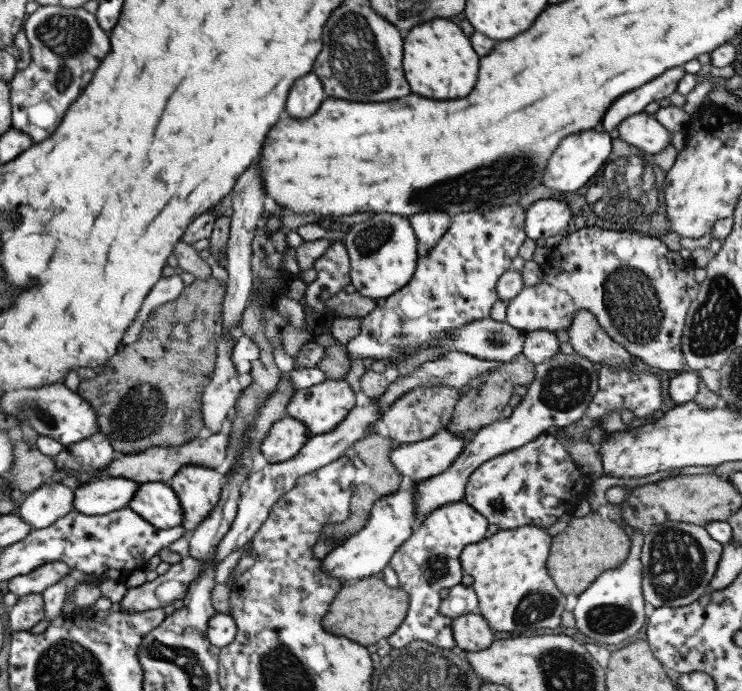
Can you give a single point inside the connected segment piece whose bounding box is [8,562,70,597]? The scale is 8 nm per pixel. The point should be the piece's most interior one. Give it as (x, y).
(47, 575)

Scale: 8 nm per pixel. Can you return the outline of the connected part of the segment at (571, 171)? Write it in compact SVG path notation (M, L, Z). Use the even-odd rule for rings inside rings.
M602 124L594 129L581 131L564 138L548 159L541 184L561 193L579 190L606 164L606 159L612 152L612 141L610 133L604 131Z

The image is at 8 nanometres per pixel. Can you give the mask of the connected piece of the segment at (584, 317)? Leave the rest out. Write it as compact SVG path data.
M588 310L575 312L568 325L568 335L575 352L590 362L600 362L616 368L632 367L637 362L621 344L608 336L594 314Z

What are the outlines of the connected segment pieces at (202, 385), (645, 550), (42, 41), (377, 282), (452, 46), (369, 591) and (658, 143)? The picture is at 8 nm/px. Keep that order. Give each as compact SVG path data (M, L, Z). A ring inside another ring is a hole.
M212 276L196 278L176 300L161 304L149 314L138 340L128 345L122 343L117 353L103 365L102 374L80 381L77 393L95 410L99 430L107 436L116 452L130 454L154 446L180 446L204 434L202 395L215 369L217 343L223 331L222 305L226 289L226 281ZM180 320L188 328L188 342L180 342L172 336L173 321Z
M670 521L652 525L644 535L640 554L645 603L650 609L693 604L708 593L722 552L724 546L712 539L702 525Z
M40 6L24 21L32 61L28 68L16 72L9 83L11 127L29 135L34 144L54 134L64 113L91 83L94 72L111 51L111 44L109 34L99 27L95 14L84 7Z
M386 212L372 214L368 220L353 225L346 232L343 244L349 254L351 283L356 288L355 292L362 296L374 300L386 299L406 286L415 273L419 252L417 251L417 236L414 234L409 217Z
M444 18L428 22L414 26L404 38L404 74L412 92L434 100L468 96L478 78L478 56L472 44L454 22Z
M375 576L360 580L352 586L343 586L332 600L326 616L321 618L323 628L330 634L343 636L368 647L397 631L410 608L410 597L400 587L391 588Z
M645 111L628 116L617 128L622 141L648 154L661 153L671 143L670 132Z

